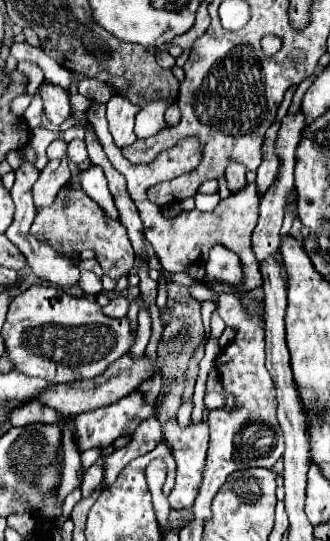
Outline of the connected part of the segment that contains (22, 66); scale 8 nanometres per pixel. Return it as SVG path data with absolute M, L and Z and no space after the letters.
M19 62L17 64L17 70L21 72L21 74L25 74L27 76L27 86L25 86L25 94L33 94L33 92L37 92L37 88L39 88L39 84L43 82L43 72L39 70L39 66L35 66L33 62Z

